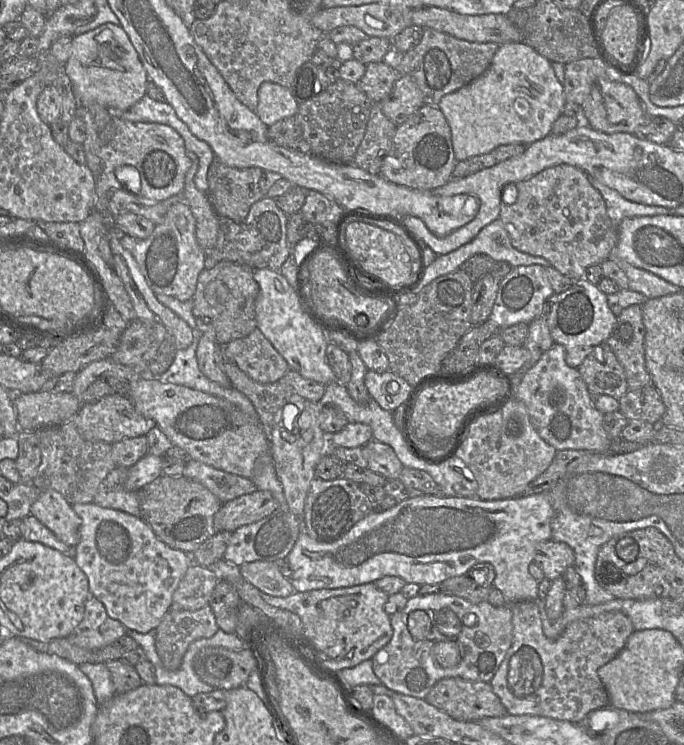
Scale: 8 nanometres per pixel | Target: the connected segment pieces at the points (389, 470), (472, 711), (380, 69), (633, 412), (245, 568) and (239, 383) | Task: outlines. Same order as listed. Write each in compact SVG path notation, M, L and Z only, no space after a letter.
M372 439L362 447L367 467L384 476L387 480L398 479L404 465L391 446Z
M443 678L435 683L424 699L457 720L478 722L485 717L507 714L489 682Z
M382 62L366 65L363 77L357 82L358 87L374 102L379 103L388 96L401 72Z
M653 385L628 390L619 399L619 411L629 420L645 421L652 425L661 424L665 405Z
M276 561L246 562L239 567L242 578L266 594L287 597L295 592L290 579L281 573Z
M223 356L223 371L229 378L232 387L237 389L242 394L244 394L252 402L252 404L256 410L256 413L258 415L258 419L259 419L264 431L268 435L269 444L270 444L270 432L273 428L274 417L275 417L277 410L279 408L283 409L282 417L284 416L286 406L290 403L295 404L296 407L298 407L297 409L300 411L305 410L304 403L306 402L306 400L313 402L313 403L319 402L319 400L322 398L322 396L326 390L326 386L327 386L327 385L318 383L316 381L307 379L307 378L303 377L302 375L300 375L298 372L293 371L291 369L289 369L287 371L287 373L285 373L285 375L283 377L281 377L279 380L277 380L276 382L269 383L269 384L262 384L262 383L256 382L253 379L251 379L247 374L245 374L242 370L240 370L239 367L233 361L229 361L225 356Z

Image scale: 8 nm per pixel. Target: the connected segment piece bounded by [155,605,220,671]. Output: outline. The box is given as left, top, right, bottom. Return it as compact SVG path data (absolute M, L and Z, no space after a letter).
M209 605L195 611L169 609L156 628L155 646L162 665L169 671L180 668L189 645L202 638L210 638L219 630L214 613Z

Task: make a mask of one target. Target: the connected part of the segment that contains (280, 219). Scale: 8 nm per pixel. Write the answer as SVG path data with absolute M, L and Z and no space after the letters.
M264 196L250 207L247 217L241 223L218 216L218 237L215 247L207 253L206 268L212 268L221 261L231 261L250 269L280 270L291 247L286 237L286 215L273 198Z

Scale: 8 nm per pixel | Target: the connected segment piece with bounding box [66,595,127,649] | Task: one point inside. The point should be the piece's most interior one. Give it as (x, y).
(96, 630)

